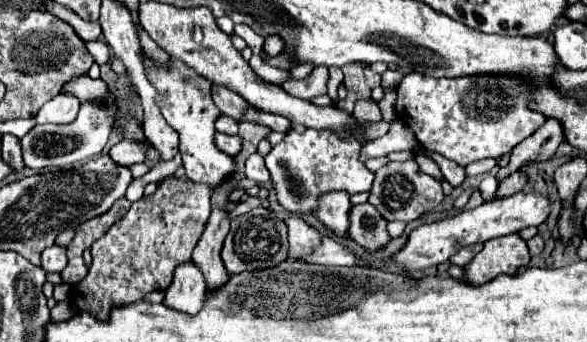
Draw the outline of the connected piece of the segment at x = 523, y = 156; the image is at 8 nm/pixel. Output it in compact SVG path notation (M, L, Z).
M550 118L548 122L544 122L544 126L540 126L540 130L536 130L536 134L528 136L524 142L520 142L520 146L512 150L510 164L506 168L500 168L496 174L498 184L528 162L542 160L542 156L552 158L562 140L564 140L562 122L558 122L556 118Z

